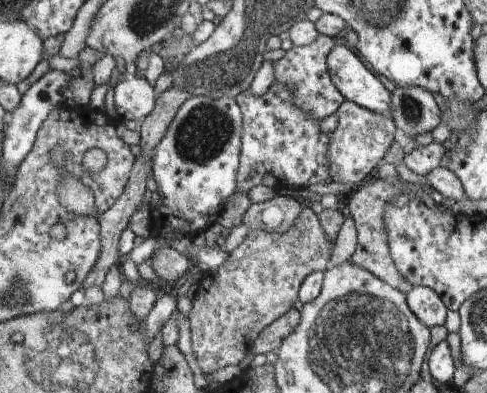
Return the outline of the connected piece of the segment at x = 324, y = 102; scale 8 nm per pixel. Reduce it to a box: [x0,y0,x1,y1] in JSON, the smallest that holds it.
[274,34,346,122]

